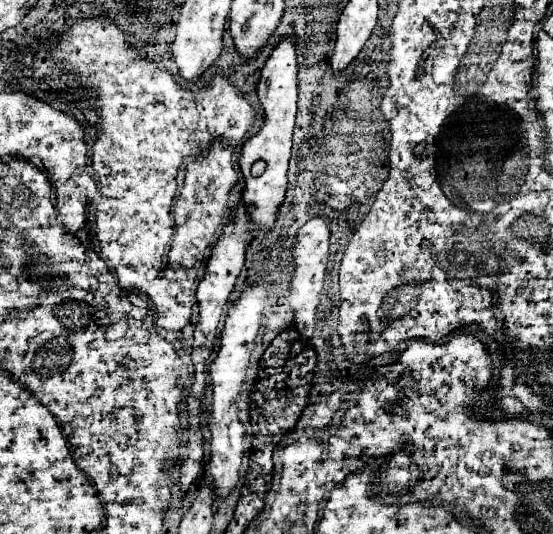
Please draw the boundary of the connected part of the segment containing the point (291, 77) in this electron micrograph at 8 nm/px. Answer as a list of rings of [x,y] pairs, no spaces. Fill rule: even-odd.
[[[281,38],[281,42],[275,46],[271,58],[261,70],[261,78],[257,84],[257,96],[259,104],[263,106],[263,126],[261,130],[251,136],[239,156],[239,166],[245,176],[245,202],[247,202],[247,212],[251,218],[251,224],[265,232],[273,230],[273,224],[277,220],[279,208],[285,198],[287,190],[287,166],[291,158],[291,140],[293,140],[293,126],[295,126],[295,112],[297,112],[297,50],[295,50],[295,40],[291,38]],[[257,160],[267,162],[267,170],[261,176],[251,176],[251,166]]]

